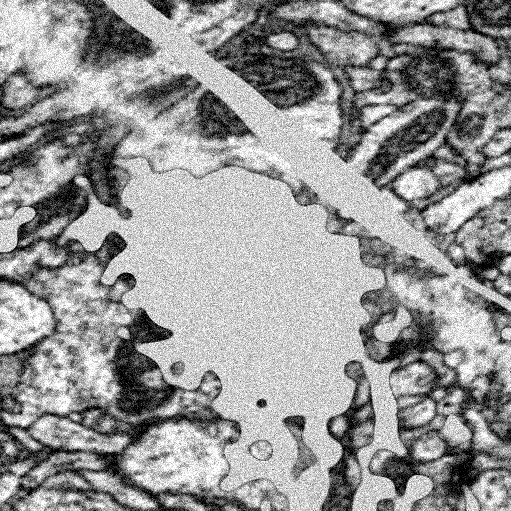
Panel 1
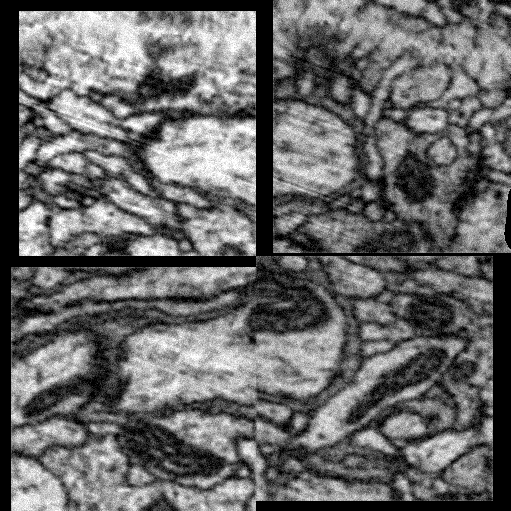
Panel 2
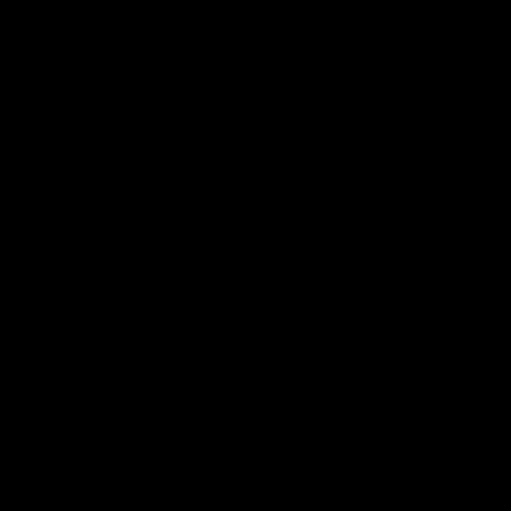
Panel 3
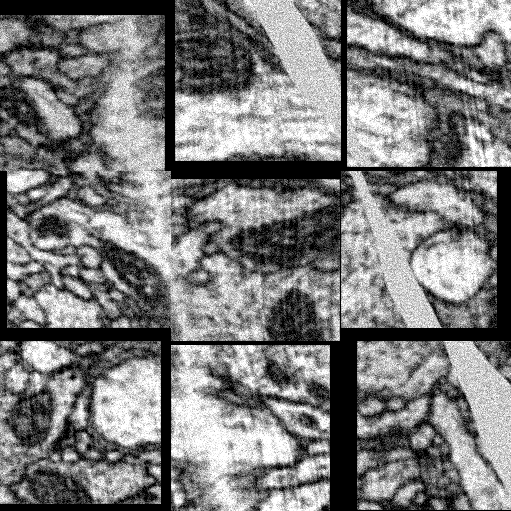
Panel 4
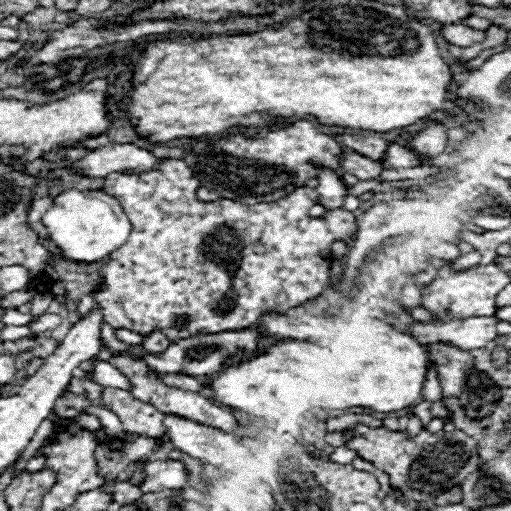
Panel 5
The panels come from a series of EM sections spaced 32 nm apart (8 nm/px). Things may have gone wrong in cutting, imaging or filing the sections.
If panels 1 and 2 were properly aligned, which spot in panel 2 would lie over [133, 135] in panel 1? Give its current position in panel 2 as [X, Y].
[158, 328]

